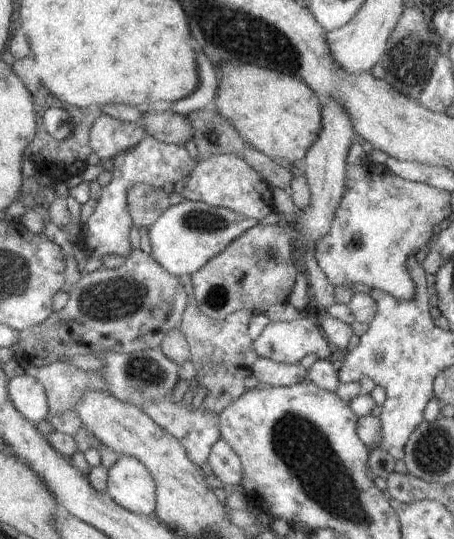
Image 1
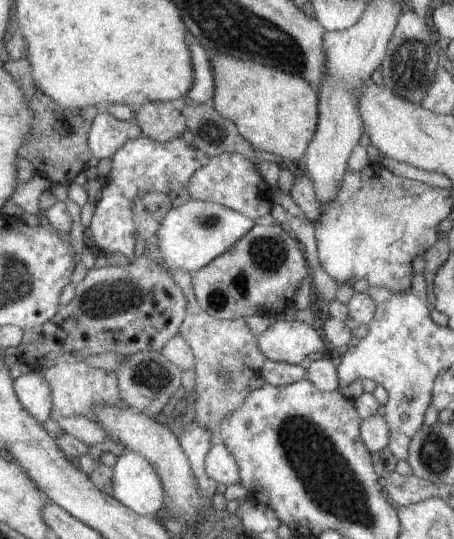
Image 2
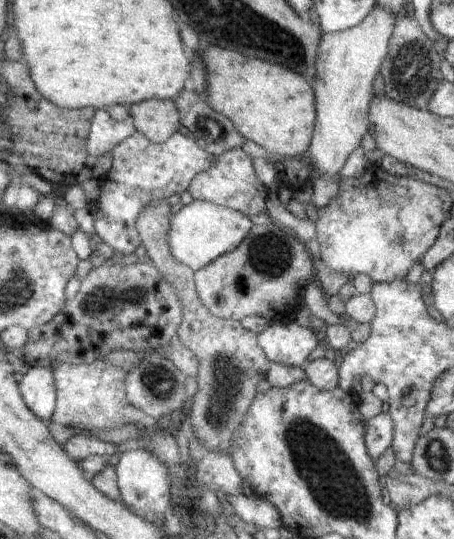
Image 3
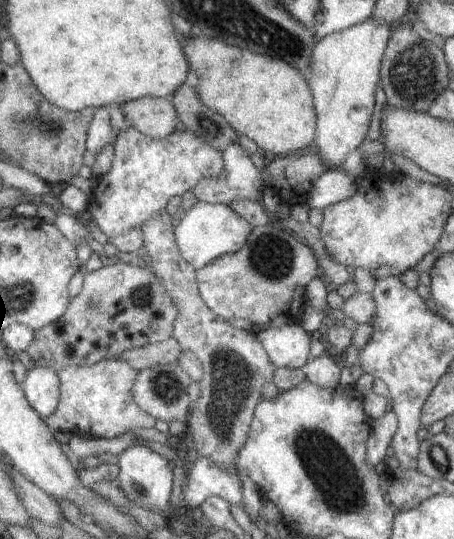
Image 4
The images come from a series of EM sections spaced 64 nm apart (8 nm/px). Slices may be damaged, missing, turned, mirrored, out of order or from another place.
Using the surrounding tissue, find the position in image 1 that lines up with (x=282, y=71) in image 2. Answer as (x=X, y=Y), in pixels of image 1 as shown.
(x=282, y=71)

